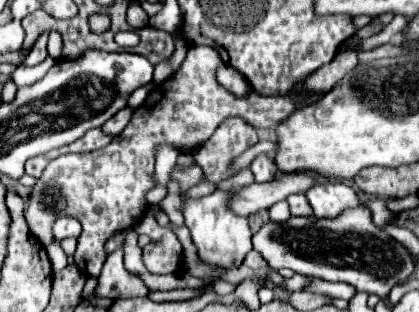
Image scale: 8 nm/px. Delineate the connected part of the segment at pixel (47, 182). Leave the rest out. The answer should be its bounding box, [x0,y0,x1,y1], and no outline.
[25,46,357,276]

